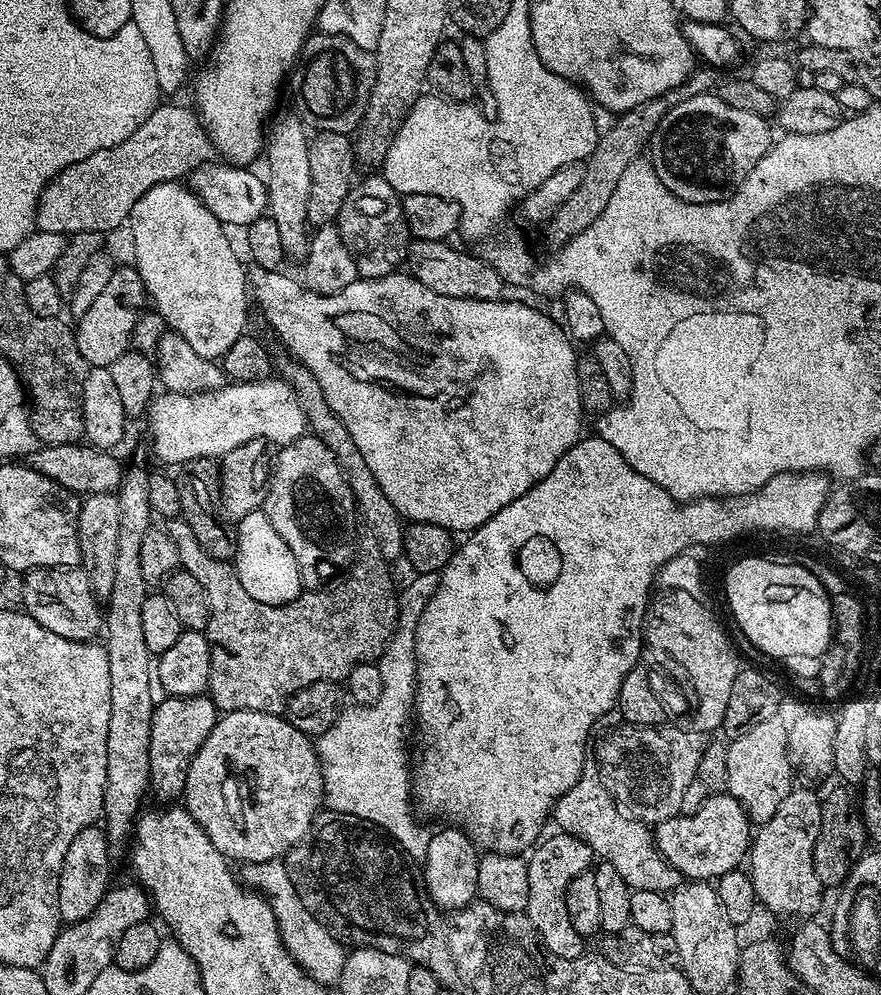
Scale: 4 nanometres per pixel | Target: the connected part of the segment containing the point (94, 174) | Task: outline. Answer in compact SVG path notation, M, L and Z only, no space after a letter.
M161 103L159 108L118 146L110 146L74 162L45 186L36 204L36 228L42 232L111 234L134 210L134 202L154 186L187 177L214 156L212 140L191 107Z

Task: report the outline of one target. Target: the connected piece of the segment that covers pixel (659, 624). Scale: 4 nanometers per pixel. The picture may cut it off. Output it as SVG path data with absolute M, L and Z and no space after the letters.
M664 592L657 595L648 605L644 614L642 644L646 656L653 660L664 672L669 672L680 683L684 696L688 699L688 708L692 711L691 727L701 734L709 734L723 725L726 718L726 706L730 702L730 689L734 678L740 672L742 661L736 657L736 648L730 637L724 633L720 620L707 608L701 597L691 596L685 592Z

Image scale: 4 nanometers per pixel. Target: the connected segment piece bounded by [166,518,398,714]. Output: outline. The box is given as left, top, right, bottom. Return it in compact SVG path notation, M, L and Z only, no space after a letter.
M183 518L167 521L166 530L178 550L178 558L180 559L179 567L185 572L194 574L194 578L198 578L198 583L202 586L202 594L206 594L206 602L208 603L206 635L208 643L212 645L212 665L210 666L210 682L208 683L207 695L212 697L217 709L221 713L241 712L242 710L283 713L288 707L288 700L298 690L302 690L319 680L330 680L333 682L347 681L350 670L354 670L354 666L379 661L380 655L384 653L384 647L388 645L390 638L394 634L396 619L398 618L398 606L396 605L398 588L397 585L392 585L392 576L388 573L390 564L389 561L385 560L382 550L378 550L378 538L374 538L374 534L370 534L367 530L361 531L356 536L354 559L347 565L346 571L348 573L341 580L334 581L329 588L320 586L315 590L301 591L298 598L294 598L285 604L267 604L266 602L258 602L258 598L250 598L250 594L246 594L246 589L242 587L242 582L238 578L235 567L229 561L210 558L210 554L206 554L206 550L202 550L202 546L198 546L198 542L194 538L194 530L190 530L190 526Z

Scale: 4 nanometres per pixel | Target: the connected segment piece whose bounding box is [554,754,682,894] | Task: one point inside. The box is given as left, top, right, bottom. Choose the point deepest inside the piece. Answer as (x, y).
(587, 810)

